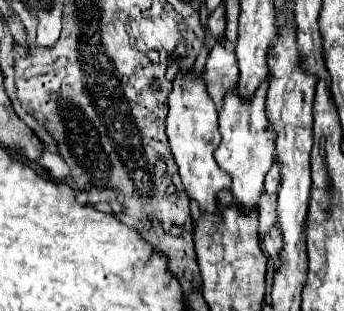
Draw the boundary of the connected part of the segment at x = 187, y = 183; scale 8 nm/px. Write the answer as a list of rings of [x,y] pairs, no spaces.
[[[194,71],[180,73],[168,95],[168,117],[166,117],[166,135],[170,141],[172,157],[180,169],[182,185],[188,191],[188,197],[194,199],[202,213],[218,213],[218,191],[230,189],[230,177],[224,173],[218,163],[214,161],[214,151],[220,145],[220,131],[218,131],[218,111],[214,101],[206,91],[206,83],[202,75]]]

